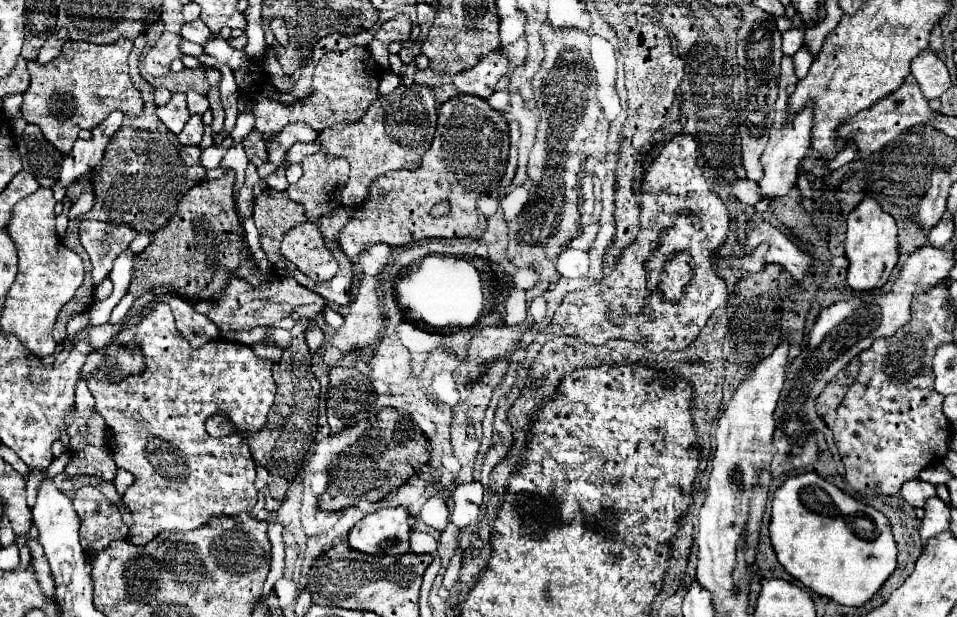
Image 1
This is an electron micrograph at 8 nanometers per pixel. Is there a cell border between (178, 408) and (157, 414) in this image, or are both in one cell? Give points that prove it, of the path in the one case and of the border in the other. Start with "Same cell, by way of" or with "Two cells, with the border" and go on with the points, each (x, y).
Same cell, by way of (167, 410)

